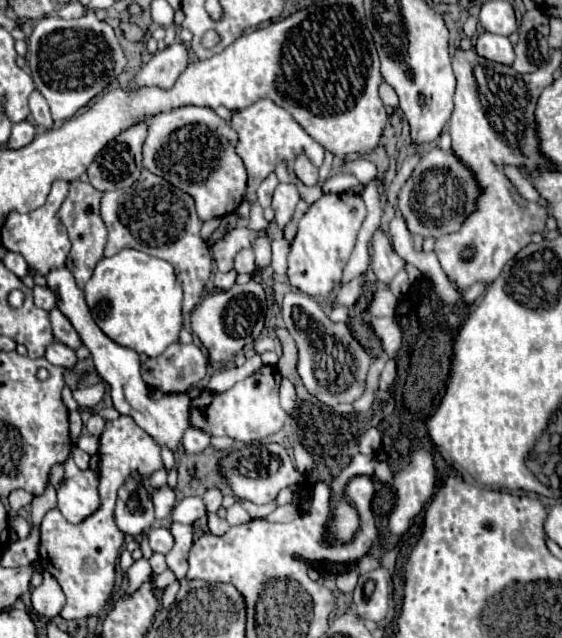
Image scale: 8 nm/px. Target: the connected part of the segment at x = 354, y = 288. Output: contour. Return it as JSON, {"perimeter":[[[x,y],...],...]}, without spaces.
{"perimeter":[[[363,276],[341,286],[335,296],[335,306],[353,306],[361,294],[361,284],[363,284]]]}

